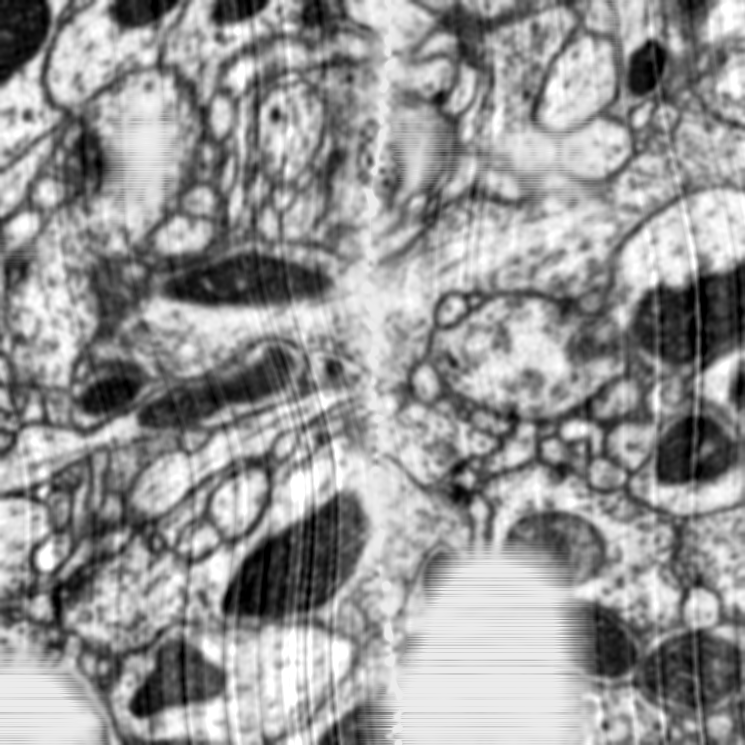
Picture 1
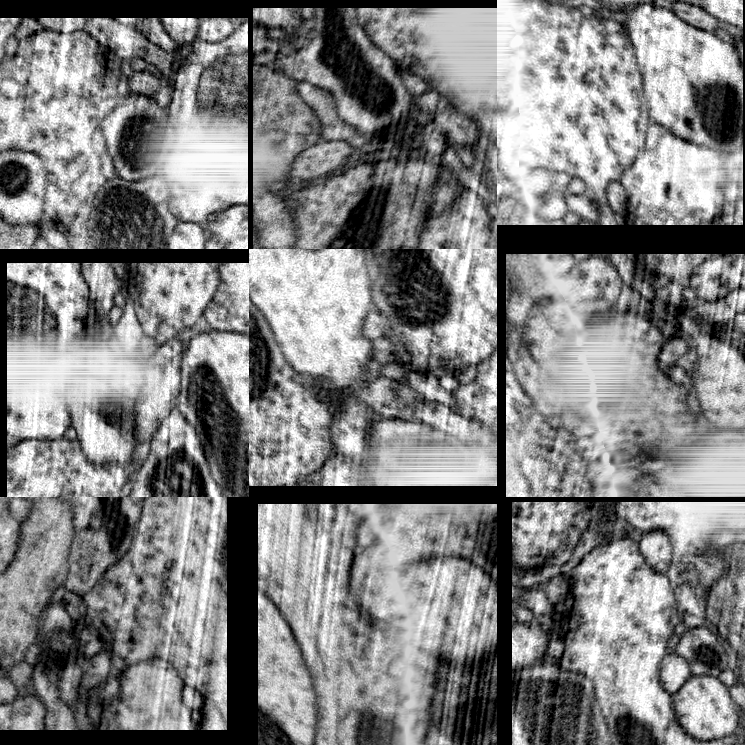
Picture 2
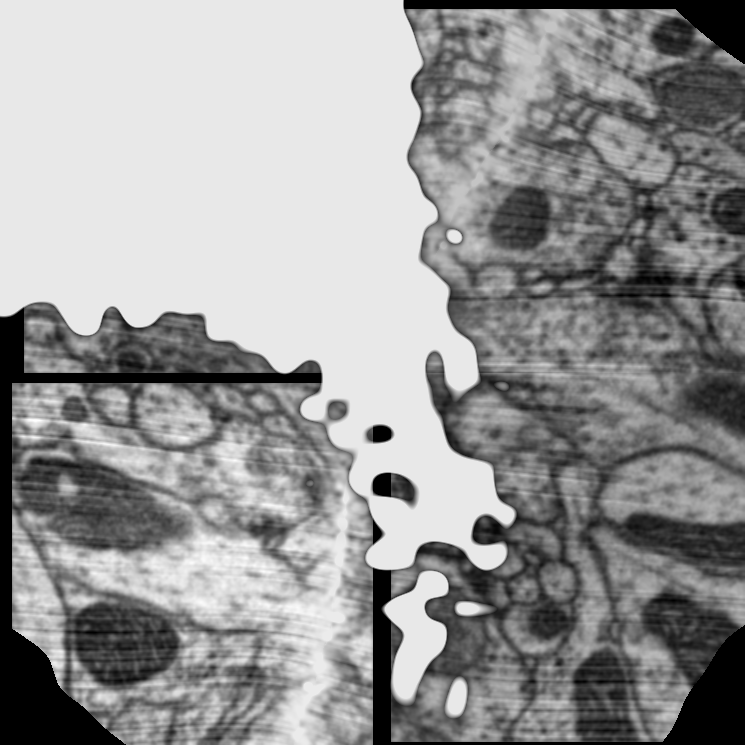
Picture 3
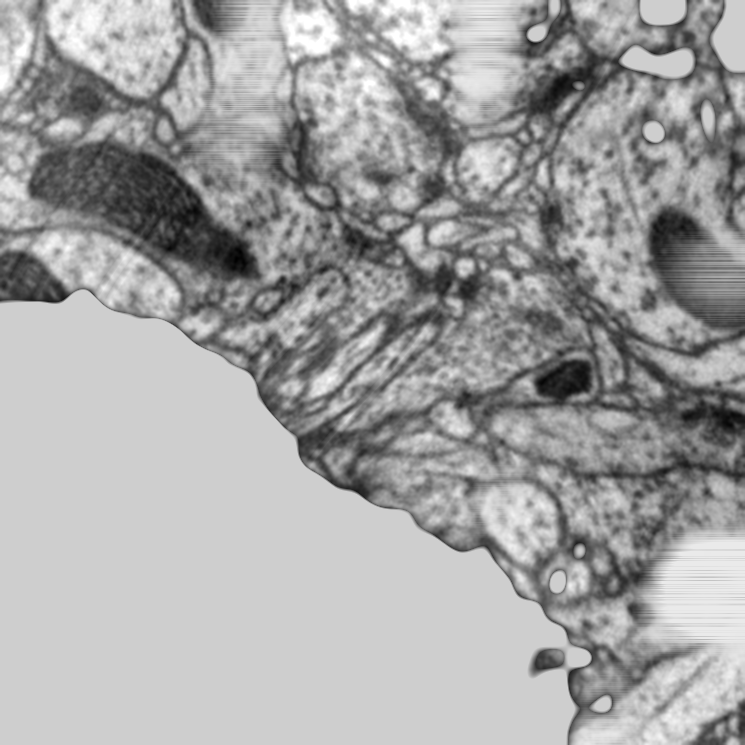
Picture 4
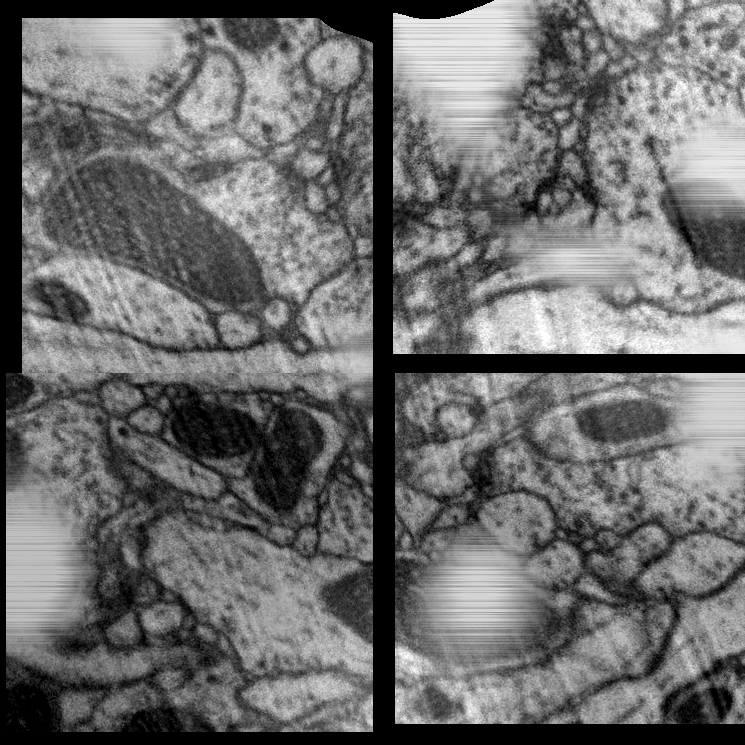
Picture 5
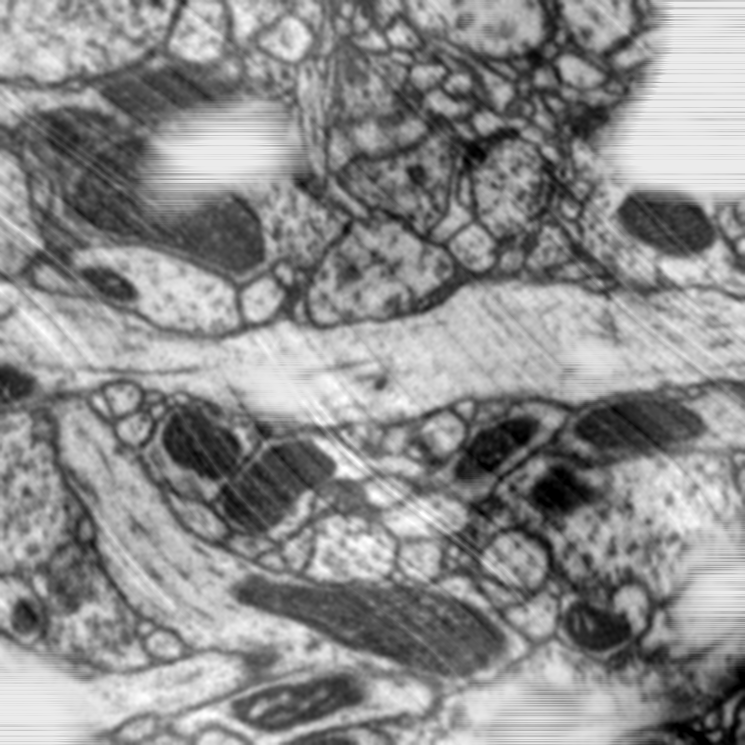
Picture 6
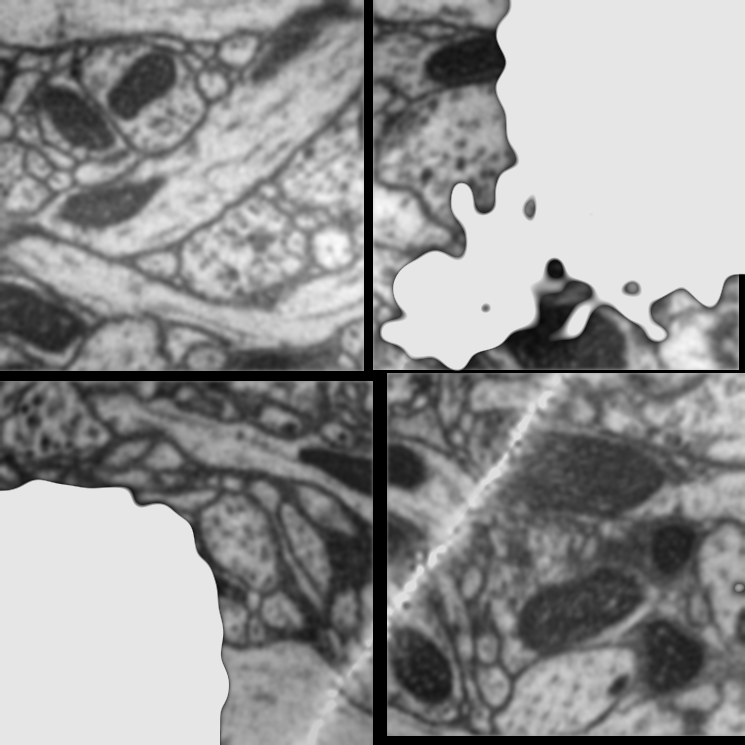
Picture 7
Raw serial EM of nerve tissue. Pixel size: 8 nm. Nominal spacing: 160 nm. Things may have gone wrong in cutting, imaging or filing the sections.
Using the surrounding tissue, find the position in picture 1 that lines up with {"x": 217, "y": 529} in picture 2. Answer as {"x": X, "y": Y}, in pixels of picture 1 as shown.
{"x": 310, "y": 262}

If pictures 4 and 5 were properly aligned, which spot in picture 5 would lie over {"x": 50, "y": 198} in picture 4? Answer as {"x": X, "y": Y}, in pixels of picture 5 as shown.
{"x": 50, "y": 219}

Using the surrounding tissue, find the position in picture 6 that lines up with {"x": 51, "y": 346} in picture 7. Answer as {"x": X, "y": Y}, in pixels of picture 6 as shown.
{"x": 286, "y": 728}

